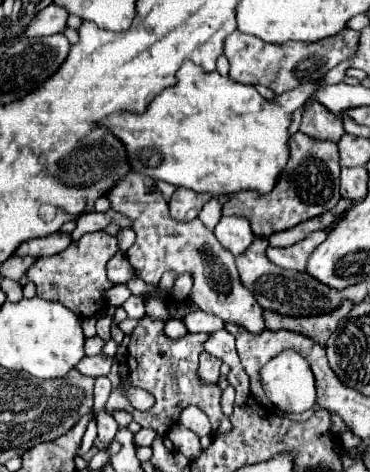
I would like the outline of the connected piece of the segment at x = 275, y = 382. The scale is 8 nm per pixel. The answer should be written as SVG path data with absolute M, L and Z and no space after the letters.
M284 351L260 369L260 383L268 399L282 411L304 413L316 405L314 375L306 359Z

